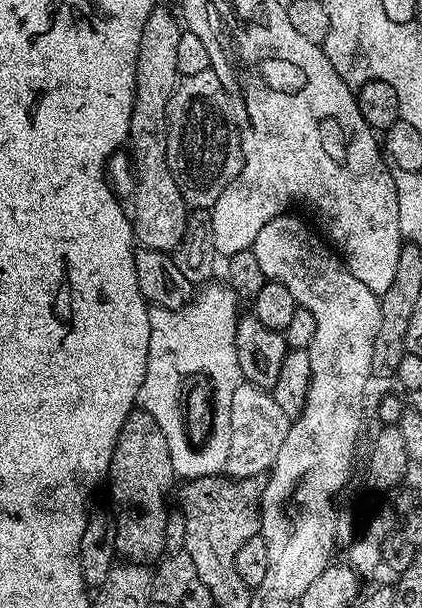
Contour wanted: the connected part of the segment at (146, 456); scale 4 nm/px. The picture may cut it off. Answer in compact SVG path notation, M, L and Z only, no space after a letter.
M138 407L131 410L125 419L125 427L121 427L121 435L117 439L117 447L113 451L109 485L111 481L111 505L115 514L115 540L116 554L124 562L132 565L150 566L164 556L166 541L165 527L169 512L167 505L167 492L171 484L177 481L173 471L173 459L169 455L169 443L165 443L165 435L161 435L161 427L157 427L157 419Z

